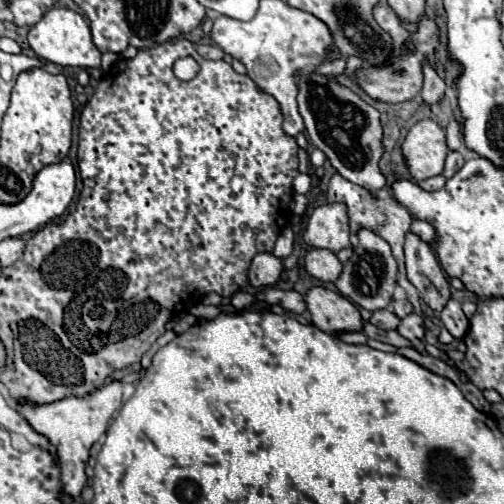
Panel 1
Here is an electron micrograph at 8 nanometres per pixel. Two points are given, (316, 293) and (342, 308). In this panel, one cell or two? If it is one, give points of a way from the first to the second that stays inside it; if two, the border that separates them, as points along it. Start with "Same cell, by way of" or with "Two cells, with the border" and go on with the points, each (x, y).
Same cell, by way of (328, 306)

